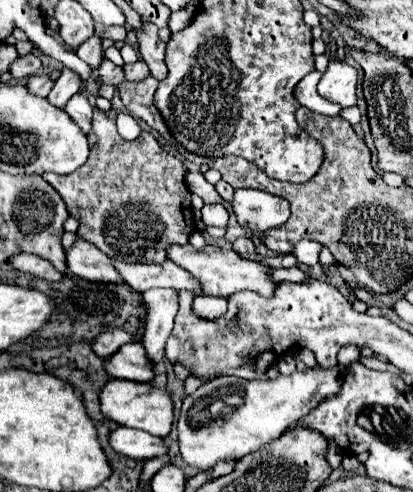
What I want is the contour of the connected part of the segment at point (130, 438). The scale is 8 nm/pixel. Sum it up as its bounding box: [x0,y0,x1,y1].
[111,426,169,460]

